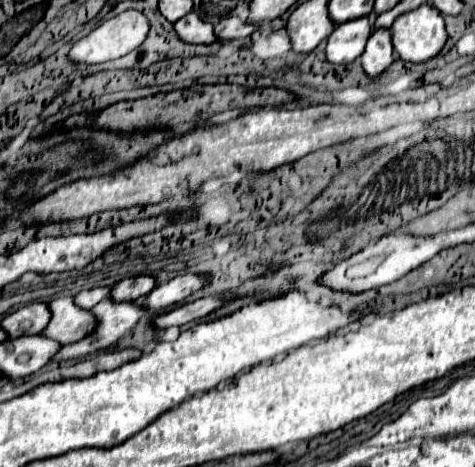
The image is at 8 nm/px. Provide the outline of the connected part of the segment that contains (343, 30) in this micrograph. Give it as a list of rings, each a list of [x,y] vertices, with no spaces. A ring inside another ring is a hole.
[[[354,19],[354,23],[336,25],[326,41],[326,59],[330,63],[352,63],[364,53],[370,33],[372,27],[368,19]]]

